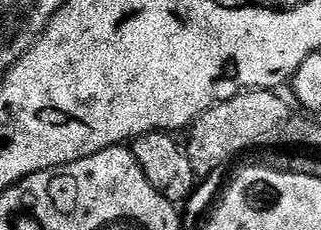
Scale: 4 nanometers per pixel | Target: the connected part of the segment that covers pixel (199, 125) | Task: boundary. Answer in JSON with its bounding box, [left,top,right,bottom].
[184,90,292,176]

